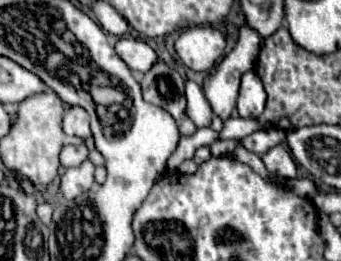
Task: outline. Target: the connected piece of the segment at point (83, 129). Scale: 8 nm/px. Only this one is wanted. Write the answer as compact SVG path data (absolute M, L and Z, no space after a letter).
M72 106L72 108L66 110L62 128L64 128L64 132L68 136L78 136L78 138L84 138L84 140L92 136L92 132L90 132L90 116L80 106Z

